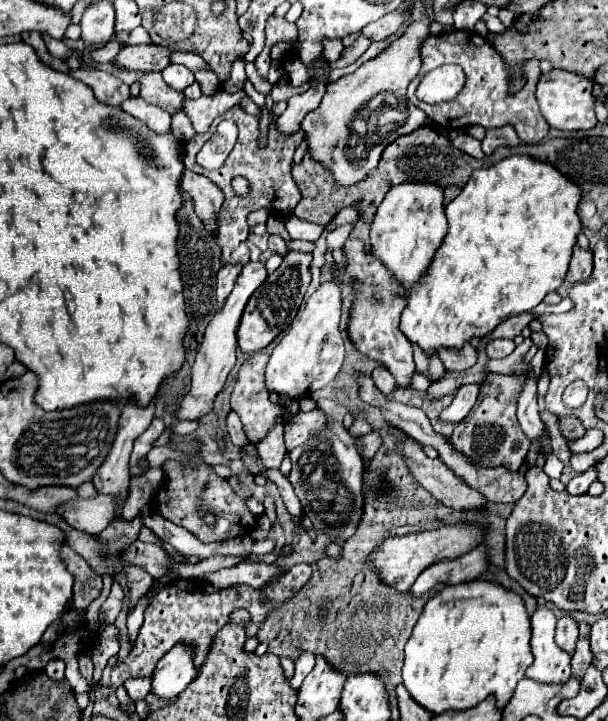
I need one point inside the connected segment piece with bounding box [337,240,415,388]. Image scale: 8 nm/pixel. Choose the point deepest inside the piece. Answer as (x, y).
(374, 327)

